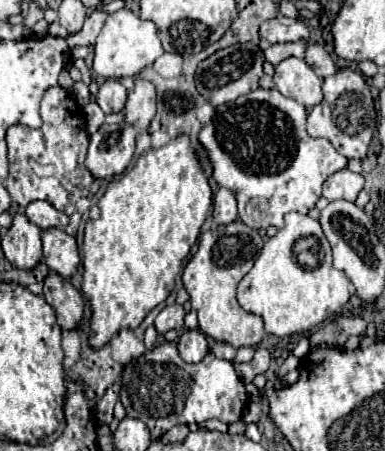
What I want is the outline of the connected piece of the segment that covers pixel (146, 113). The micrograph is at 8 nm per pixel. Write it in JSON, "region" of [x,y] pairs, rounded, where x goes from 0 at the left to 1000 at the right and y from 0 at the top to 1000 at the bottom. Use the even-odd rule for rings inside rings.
{"region":[[[351,173],[345,195],[335,200],[335,217],[325,231],[325,271],[330,275],[366,275],[371,284],[387,279],[387,271],[403,257],[403,191],[387,177]]]}

